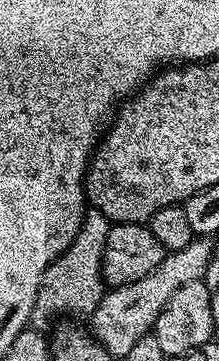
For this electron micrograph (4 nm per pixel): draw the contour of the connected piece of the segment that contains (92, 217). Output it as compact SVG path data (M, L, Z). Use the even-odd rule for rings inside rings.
M88 208L83 215L83 222L69 247L59 258L43 272L38 285L38 295L30 322L37 327L50 326L62 313L83 313L89 315L101 303L105 292L103 279L103 256L105 255L105 239L109 239L112 222L105 214Z

